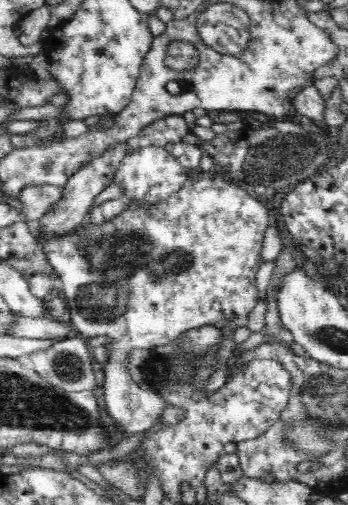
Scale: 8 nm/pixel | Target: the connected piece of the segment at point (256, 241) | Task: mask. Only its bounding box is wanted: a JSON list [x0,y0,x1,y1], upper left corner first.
[39,174,270,440]

